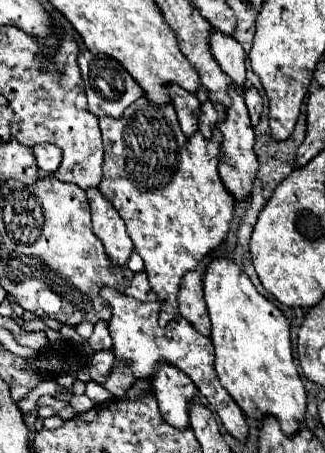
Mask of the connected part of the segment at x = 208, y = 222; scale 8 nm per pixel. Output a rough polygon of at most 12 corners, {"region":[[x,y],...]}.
{"region":[[146,96],[100,118],[98,190],[162,302],[226,240],[222,134]]}

